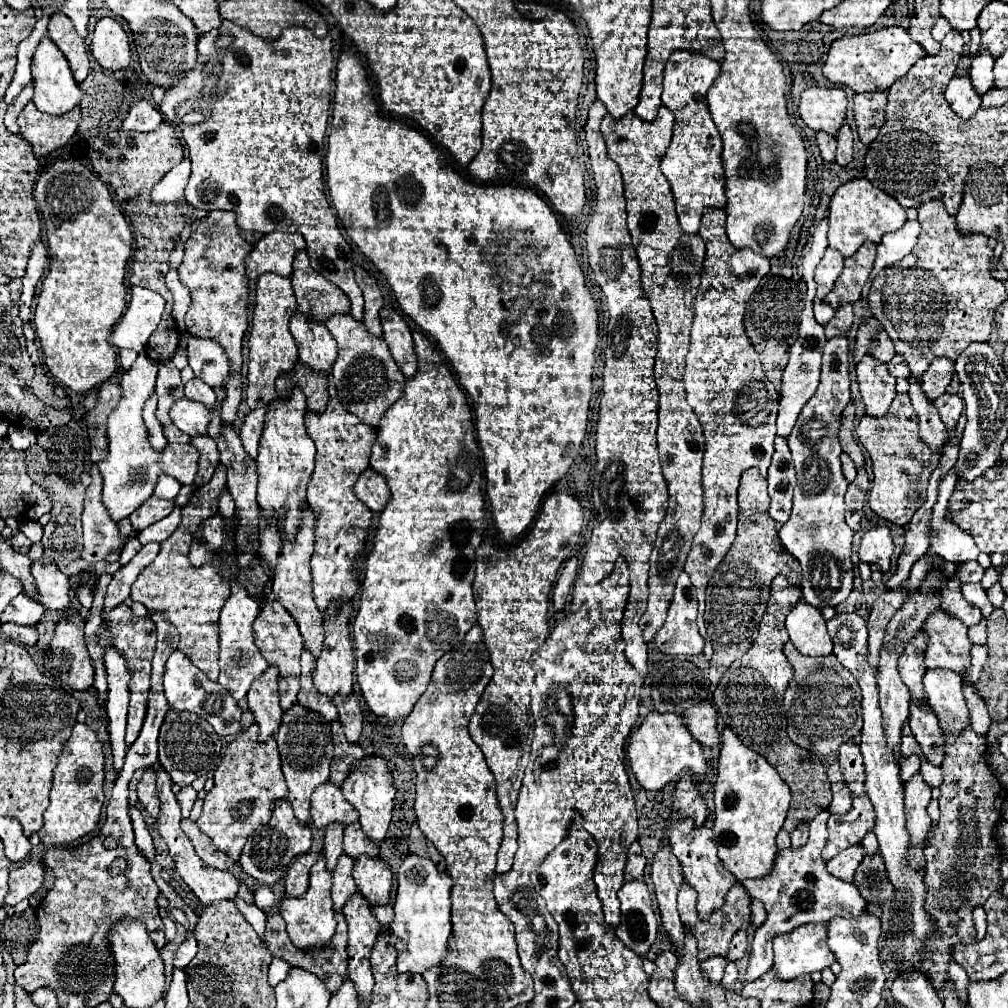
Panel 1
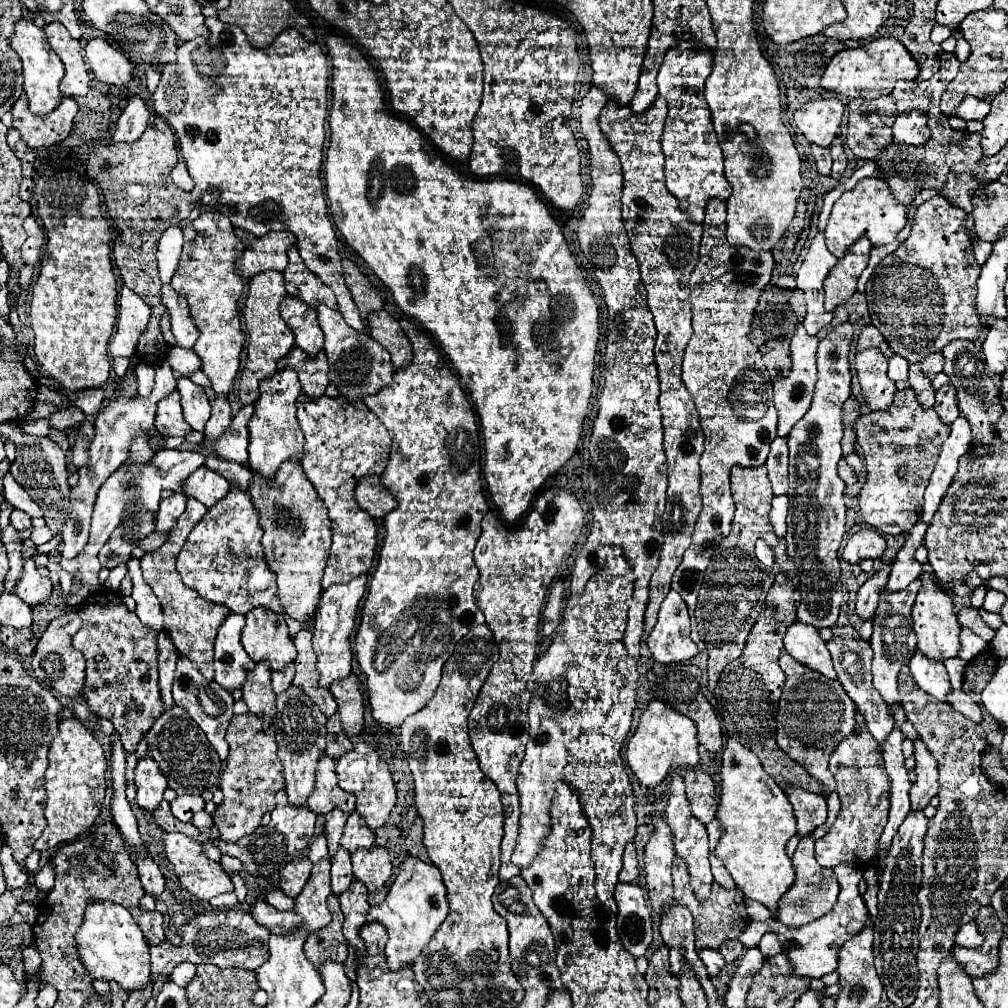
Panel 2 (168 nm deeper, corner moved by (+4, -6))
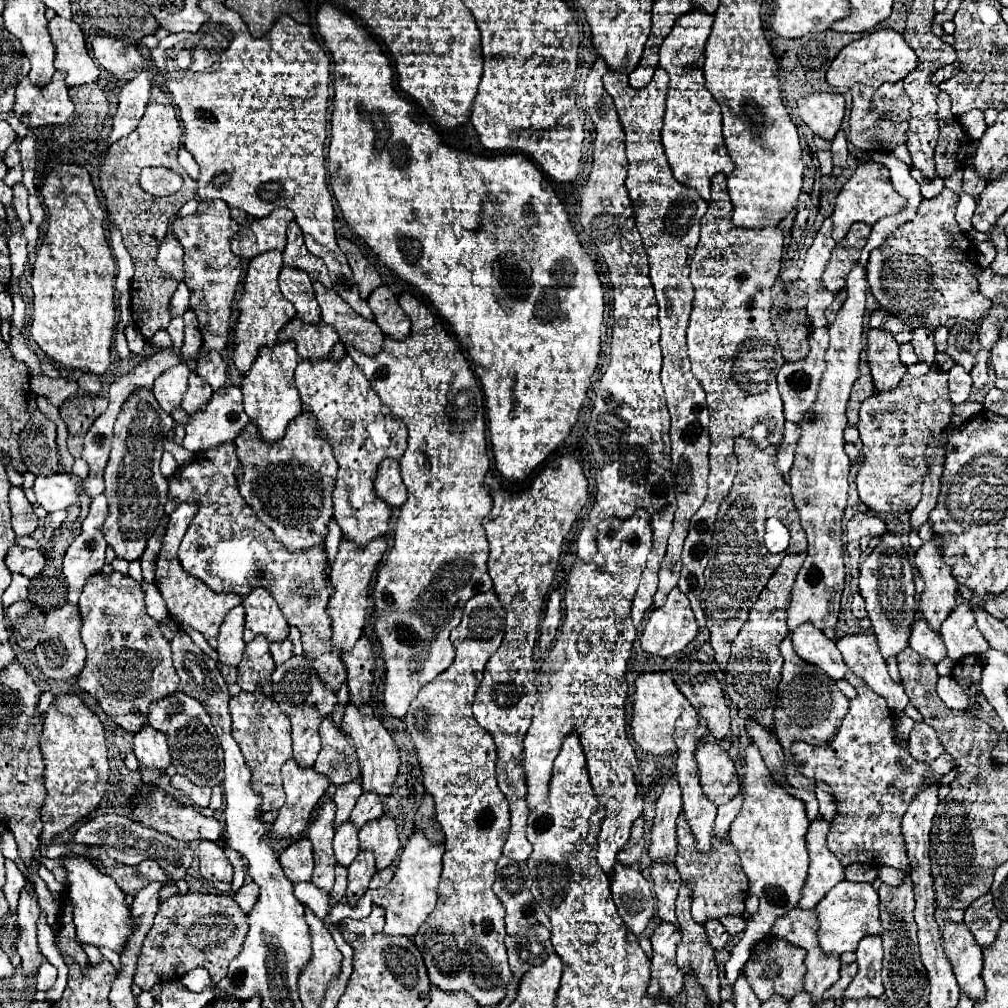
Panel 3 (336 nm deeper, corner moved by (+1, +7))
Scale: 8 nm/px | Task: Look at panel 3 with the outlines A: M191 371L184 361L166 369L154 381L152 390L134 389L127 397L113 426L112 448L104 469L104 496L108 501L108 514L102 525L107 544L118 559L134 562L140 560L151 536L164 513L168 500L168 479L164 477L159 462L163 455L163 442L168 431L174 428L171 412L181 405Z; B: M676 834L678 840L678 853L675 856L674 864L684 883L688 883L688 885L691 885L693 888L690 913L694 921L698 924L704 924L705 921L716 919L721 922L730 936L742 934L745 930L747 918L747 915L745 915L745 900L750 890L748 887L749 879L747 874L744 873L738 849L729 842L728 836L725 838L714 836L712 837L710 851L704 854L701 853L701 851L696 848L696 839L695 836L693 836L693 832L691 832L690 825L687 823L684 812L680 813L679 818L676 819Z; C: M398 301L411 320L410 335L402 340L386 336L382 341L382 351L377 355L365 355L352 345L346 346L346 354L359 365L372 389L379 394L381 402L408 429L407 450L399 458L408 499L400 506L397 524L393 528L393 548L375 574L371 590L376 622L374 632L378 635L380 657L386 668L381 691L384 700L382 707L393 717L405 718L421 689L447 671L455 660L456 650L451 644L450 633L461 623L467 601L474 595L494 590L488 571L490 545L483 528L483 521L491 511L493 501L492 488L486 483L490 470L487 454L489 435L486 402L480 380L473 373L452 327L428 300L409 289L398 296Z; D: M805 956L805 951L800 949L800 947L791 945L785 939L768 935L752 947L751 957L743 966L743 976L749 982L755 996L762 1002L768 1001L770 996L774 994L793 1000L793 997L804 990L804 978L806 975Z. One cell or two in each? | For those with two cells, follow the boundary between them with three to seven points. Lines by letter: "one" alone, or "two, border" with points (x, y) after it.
A: two, border (152, 390), (152, 394), (158, 404), (170, 414)
B: two, border (744, 915), (726, 914), (717, 919)
C: one
D: one

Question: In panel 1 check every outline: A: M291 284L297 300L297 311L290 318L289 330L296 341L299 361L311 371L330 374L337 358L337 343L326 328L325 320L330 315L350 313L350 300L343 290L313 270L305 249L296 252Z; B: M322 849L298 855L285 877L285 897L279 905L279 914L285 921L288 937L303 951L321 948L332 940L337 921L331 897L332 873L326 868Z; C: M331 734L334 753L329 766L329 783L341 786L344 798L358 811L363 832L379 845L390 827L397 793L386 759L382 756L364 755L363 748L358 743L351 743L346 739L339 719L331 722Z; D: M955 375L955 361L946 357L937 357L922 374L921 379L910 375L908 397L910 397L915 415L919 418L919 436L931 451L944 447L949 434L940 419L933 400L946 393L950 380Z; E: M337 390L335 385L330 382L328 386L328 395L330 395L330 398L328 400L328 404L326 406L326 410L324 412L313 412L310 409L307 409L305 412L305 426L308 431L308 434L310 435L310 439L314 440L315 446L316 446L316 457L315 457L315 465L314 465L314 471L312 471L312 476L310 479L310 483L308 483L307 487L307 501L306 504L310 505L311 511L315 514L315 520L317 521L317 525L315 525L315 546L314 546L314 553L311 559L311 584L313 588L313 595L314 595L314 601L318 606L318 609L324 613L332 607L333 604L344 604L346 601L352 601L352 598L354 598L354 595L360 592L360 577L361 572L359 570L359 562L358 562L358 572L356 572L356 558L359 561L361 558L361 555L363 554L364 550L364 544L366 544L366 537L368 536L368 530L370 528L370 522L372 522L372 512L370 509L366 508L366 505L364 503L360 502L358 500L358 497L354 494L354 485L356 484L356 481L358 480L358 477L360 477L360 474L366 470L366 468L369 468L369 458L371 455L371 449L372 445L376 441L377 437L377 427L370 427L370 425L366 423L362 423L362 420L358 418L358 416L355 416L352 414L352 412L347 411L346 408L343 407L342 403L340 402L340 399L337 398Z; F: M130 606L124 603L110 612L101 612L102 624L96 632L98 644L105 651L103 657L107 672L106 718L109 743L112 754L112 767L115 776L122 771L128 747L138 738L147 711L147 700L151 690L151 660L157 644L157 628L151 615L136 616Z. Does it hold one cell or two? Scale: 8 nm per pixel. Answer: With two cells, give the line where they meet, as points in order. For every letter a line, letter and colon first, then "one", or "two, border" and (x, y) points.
A: two, border (297, 311), (301, 311), (324, 323)
B: two, border (318, 851), (317, 860), (309, 869), (308, 884), (304, 893), (298, 897), (286, 896)
C: two, border (365, 755), (349, 768), (341, 783), (341, 787)
D: two, border (921, 379), (922, 391), (932, 401)
E: one
F: two, border (105, 650), (108, 645), (112, 646), (124, 658), (129, 673), (124, 735), (129, 746)

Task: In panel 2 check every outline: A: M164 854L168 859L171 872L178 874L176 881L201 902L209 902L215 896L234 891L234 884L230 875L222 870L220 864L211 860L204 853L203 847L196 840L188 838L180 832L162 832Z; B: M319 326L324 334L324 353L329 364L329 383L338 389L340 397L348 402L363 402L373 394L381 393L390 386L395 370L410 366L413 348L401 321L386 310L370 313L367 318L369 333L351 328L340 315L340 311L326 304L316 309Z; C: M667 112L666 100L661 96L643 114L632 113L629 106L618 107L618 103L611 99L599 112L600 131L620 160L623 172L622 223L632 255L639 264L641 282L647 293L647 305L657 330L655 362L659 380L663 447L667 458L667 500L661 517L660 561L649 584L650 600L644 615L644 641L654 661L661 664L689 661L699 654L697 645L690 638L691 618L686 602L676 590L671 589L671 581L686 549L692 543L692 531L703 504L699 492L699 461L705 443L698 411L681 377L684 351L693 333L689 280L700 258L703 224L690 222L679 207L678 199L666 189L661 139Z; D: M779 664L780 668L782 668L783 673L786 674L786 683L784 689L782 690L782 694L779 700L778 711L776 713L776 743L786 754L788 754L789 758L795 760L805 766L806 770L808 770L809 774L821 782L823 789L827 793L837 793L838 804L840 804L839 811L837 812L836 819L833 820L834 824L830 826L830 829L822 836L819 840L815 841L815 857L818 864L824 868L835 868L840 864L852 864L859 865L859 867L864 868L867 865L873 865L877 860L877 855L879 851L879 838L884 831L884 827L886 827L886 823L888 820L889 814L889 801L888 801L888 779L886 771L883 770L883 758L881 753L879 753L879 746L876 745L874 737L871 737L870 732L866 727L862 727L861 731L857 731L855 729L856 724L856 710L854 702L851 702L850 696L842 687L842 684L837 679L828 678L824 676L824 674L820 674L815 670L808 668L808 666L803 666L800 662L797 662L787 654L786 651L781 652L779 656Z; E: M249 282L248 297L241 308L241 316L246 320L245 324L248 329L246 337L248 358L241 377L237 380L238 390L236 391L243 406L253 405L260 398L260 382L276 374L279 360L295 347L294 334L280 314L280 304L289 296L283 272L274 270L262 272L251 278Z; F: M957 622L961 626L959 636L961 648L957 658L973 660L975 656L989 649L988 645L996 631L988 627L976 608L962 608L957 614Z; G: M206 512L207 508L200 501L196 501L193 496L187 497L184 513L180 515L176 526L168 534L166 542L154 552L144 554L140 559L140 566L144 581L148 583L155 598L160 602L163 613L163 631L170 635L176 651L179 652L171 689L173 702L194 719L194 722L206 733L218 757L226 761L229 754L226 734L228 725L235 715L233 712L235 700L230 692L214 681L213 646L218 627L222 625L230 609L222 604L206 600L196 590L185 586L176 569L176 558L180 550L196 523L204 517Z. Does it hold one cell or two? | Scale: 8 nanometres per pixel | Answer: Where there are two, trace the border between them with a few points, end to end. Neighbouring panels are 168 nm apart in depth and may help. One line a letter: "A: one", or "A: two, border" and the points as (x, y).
A: one
B: two, border (369, 333), (387, 351), (395, 369)
C: two, border (671, 589), (659, 605), (655, 624), (646, 636)
D: two, border (855, 730), (852, 730), (835, 747), (828, 759), (828, 769), (833, 775), (835, 792)
E: one
F: two, border (961, 627), (967, 627), (988, 643)
G: two, border (179, 655), (181, 654), (186, 657), (207, 681), (213, 681)

